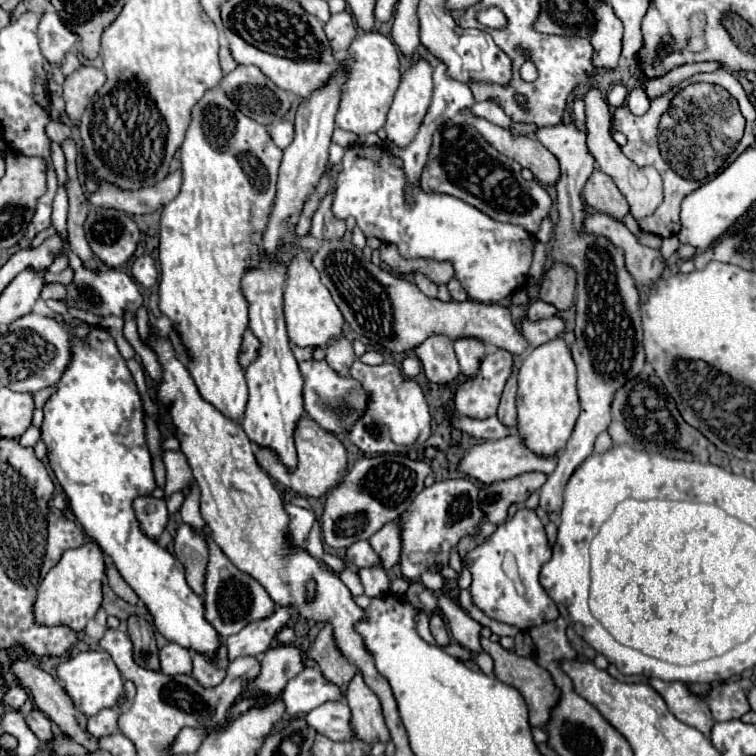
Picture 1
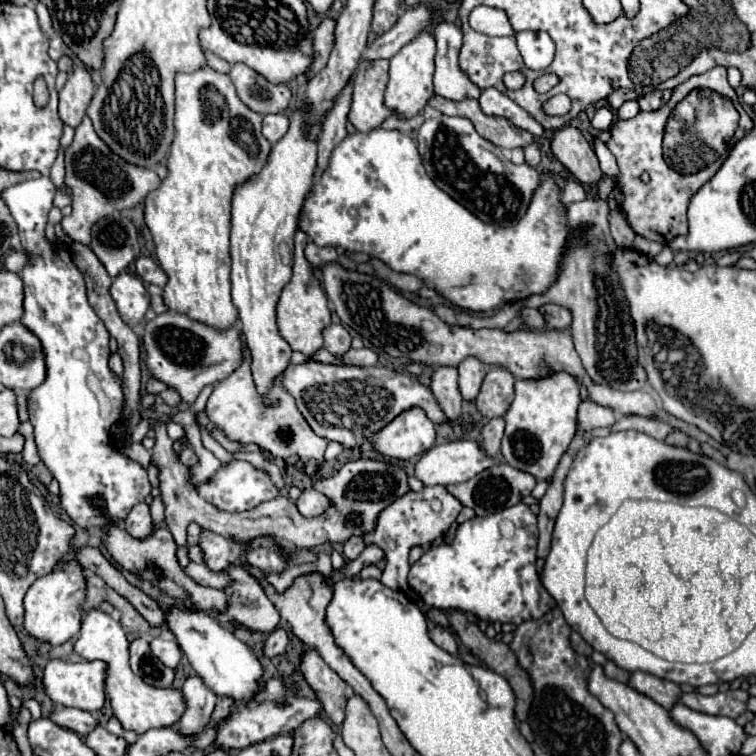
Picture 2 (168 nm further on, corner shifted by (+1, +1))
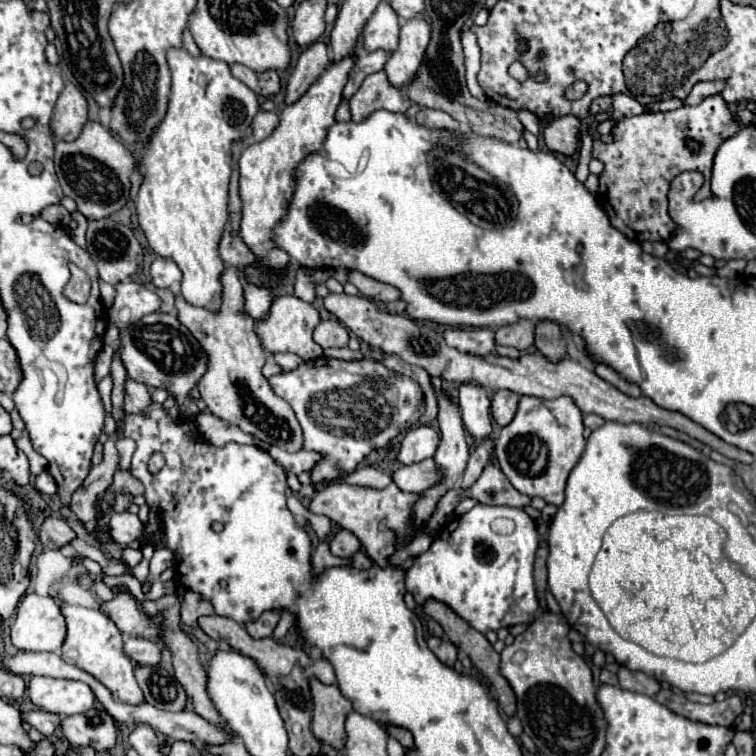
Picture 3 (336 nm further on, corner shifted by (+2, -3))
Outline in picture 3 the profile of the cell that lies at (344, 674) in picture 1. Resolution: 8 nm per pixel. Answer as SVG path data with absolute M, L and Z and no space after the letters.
M310 678L310 692L314 700L312 732L320 742L328 742L334 748L346 744L344 722L352 710L352 702L340 692L336 684L322 684L318 678Z

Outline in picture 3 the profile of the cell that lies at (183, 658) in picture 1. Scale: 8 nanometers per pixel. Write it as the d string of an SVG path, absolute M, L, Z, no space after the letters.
M128 638L124 644L124 652L138 664L156 666L162 662L162 648L156 640L150 638Z

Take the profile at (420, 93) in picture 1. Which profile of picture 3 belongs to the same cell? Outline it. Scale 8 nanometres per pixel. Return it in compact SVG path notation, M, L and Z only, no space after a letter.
M412 18L402 22L400 28L400 44L390 54L384 72L394 88L404 88L410 82L414 82L424 54L426 46L430 42L430 26L424 18Z

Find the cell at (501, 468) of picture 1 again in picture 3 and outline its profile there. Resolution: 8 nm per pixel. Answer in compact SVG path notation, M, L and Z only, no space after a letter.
M434 458L422 460L418 464L402 466L398 472L394 472L394 482L404 492L422 494L424 490L428 490L430 486L436 486L442 480L444 480L444 476L440 474Z

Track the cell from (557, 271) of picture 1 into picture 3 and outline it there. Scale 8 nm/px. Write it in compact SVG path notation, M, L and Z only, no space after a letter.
M540 320L536 324L536 348L550 360L558 362L566 356L566 340L562 328L556 322Z

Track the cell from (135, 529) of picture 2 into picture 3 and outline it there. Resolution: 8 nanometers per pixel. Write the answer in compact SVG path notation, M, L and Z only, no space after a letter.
M122 512L122 514L112 514L112 524L110 524L110 532L112 532L112 540L120 546L128 546L136 540L142 538L144 534L144 524L140 522L140 518L132 512Z

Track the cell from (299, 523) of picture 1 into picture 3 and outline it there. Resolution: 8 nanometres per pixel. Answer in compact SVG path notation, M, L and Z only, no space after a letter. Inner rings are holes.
M330 484L316 492L316 496L310 500L308 510L312 514L324 514L336 526L350 530L364 546L366 554L378 564L380 568L392 566L390 558L394 552L404 548L416 534L424 534L428 528L428 522L422 522L422 526L414 526L414 504L420 500L418 494L406 494L398 490L396 484L390 484L384 490L376 488L362 488L362 486L350 486L350 484ZM386 518L386 530L380 532L378 524Z

